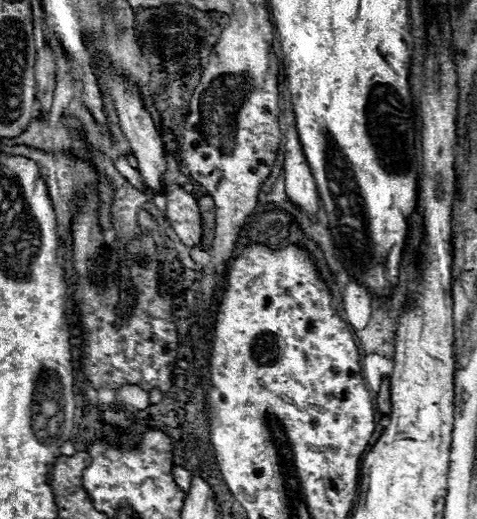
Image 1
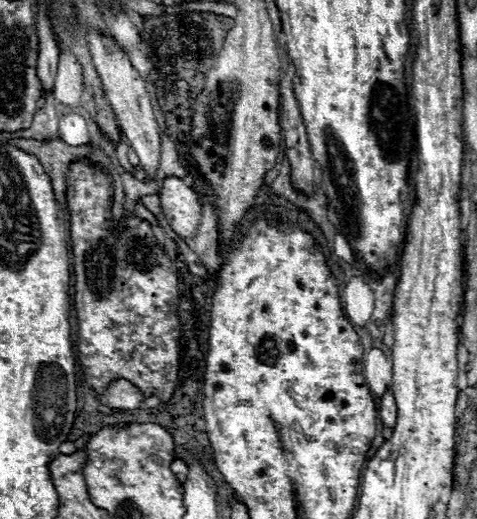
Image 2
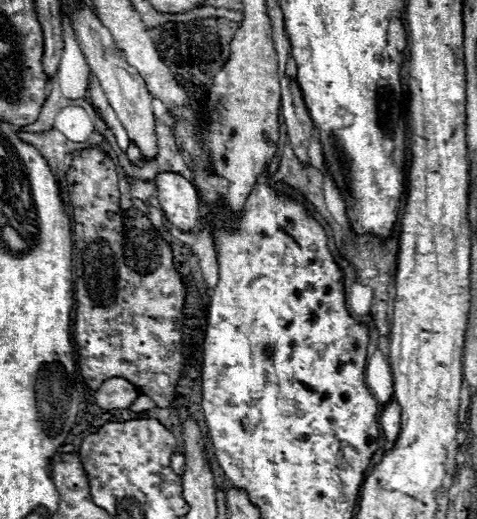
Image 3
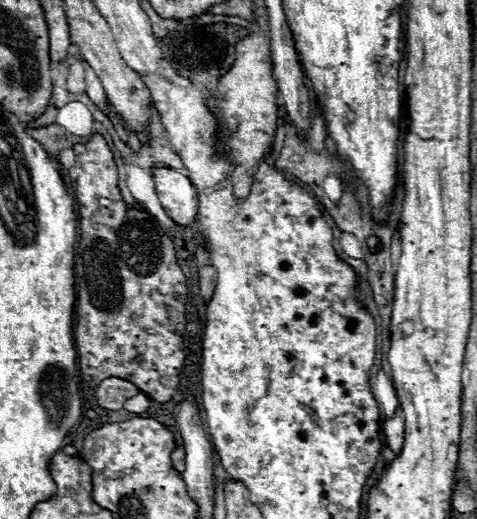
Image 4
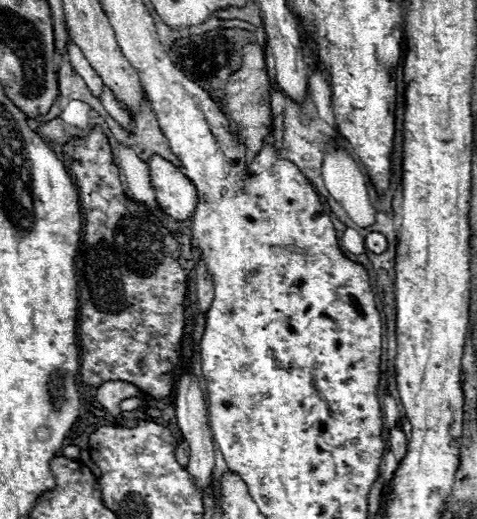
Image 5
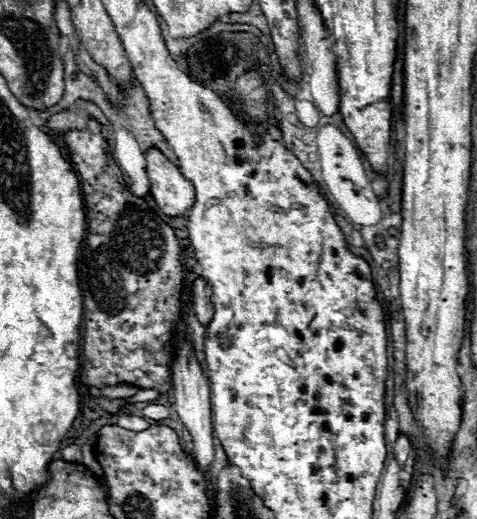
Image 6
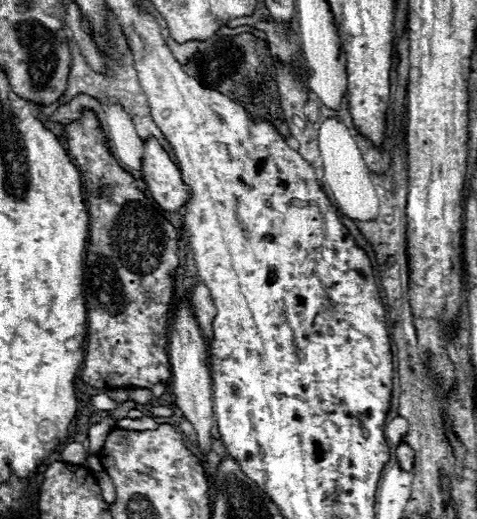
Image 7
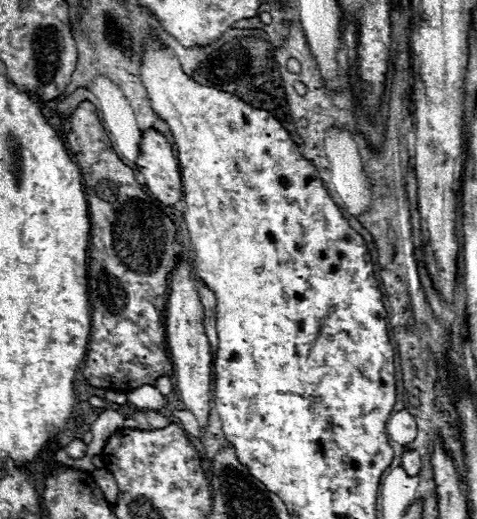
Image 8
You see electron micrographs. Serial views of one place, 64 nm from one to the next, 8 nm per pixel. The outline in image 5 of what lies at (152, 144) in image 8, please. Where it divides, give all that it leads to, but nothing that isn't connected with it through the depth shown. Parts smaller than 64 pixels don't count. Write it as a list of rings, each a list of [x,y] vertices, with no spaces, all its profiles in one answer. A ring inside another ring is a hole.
[[[152,156],[148,166],[162,212],[180,222],[188,220],[194,214],[198,202],[194,184],[176,166],[160,156]]]

